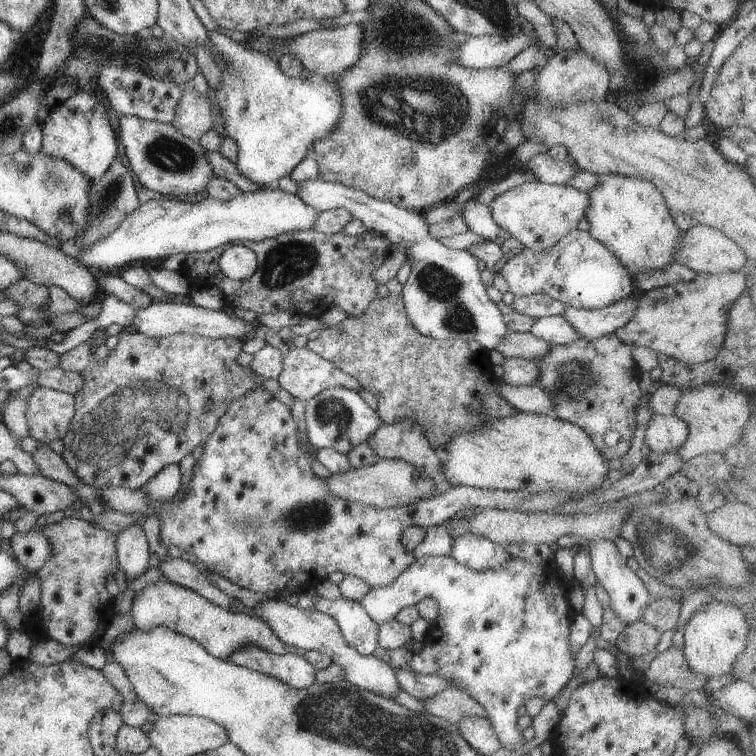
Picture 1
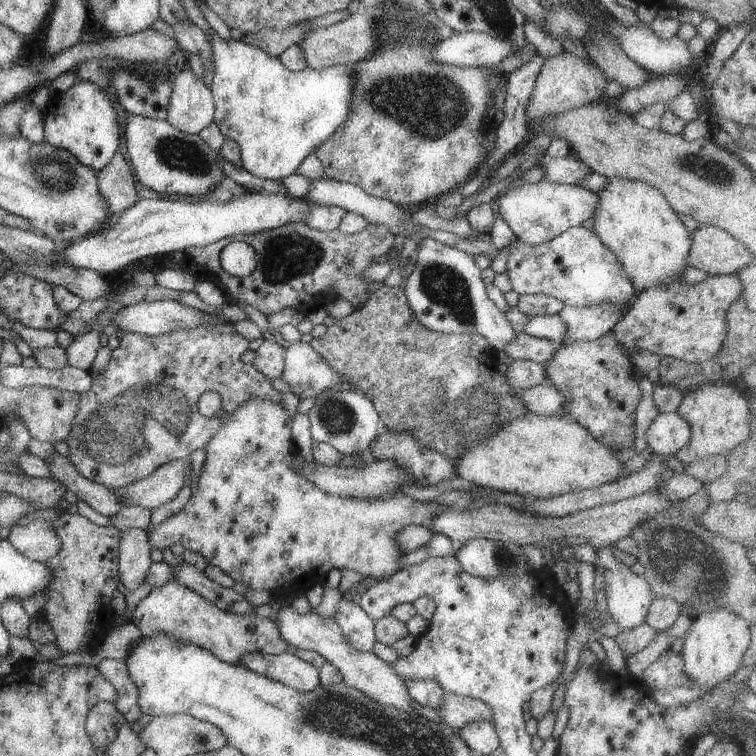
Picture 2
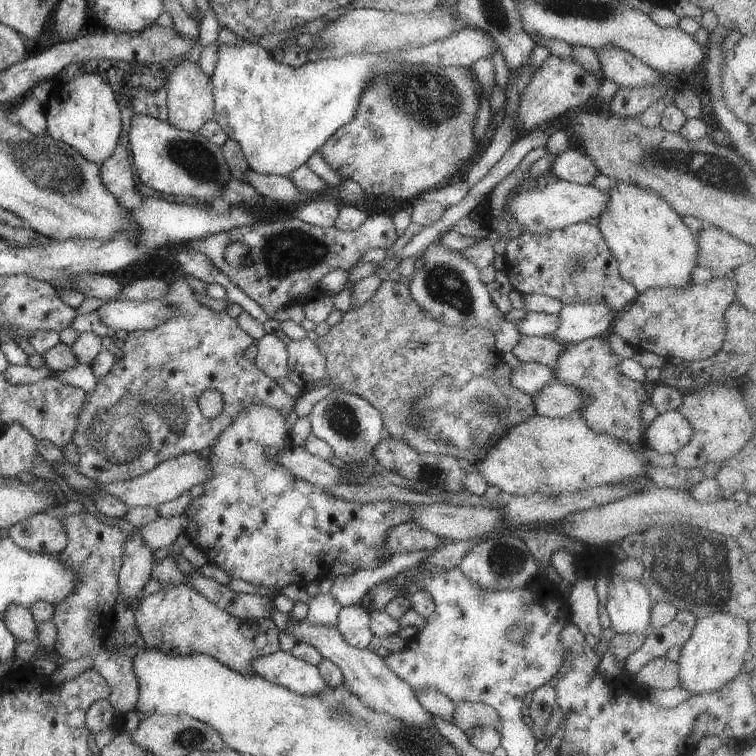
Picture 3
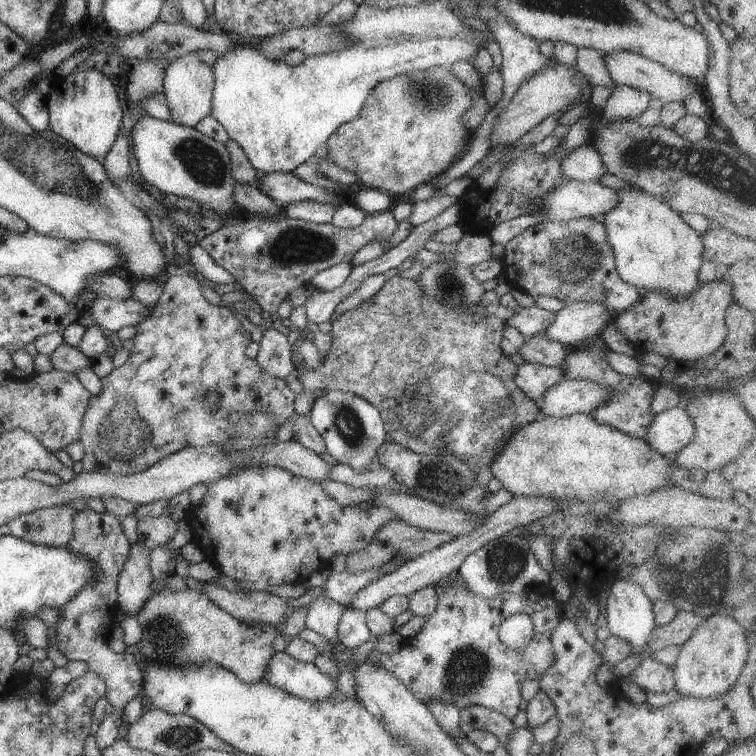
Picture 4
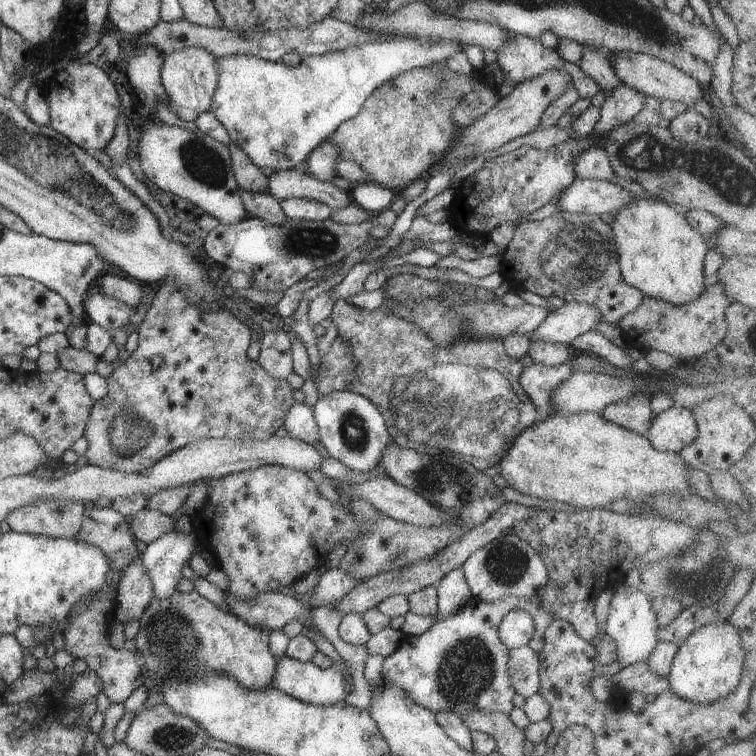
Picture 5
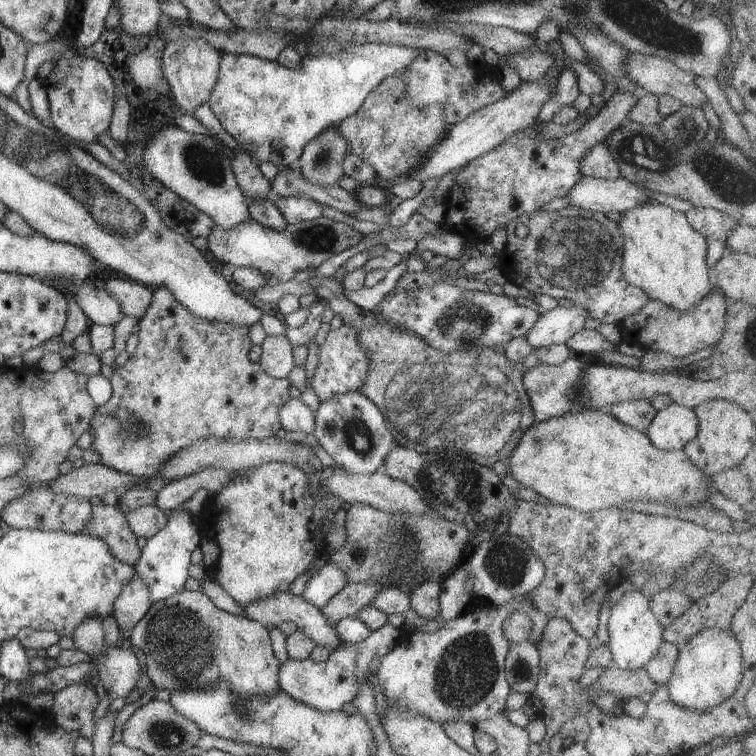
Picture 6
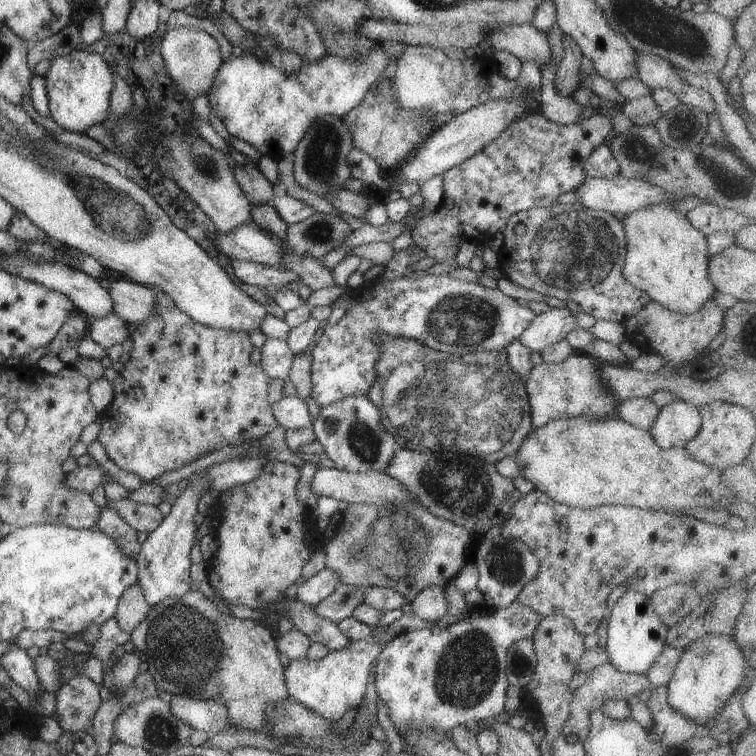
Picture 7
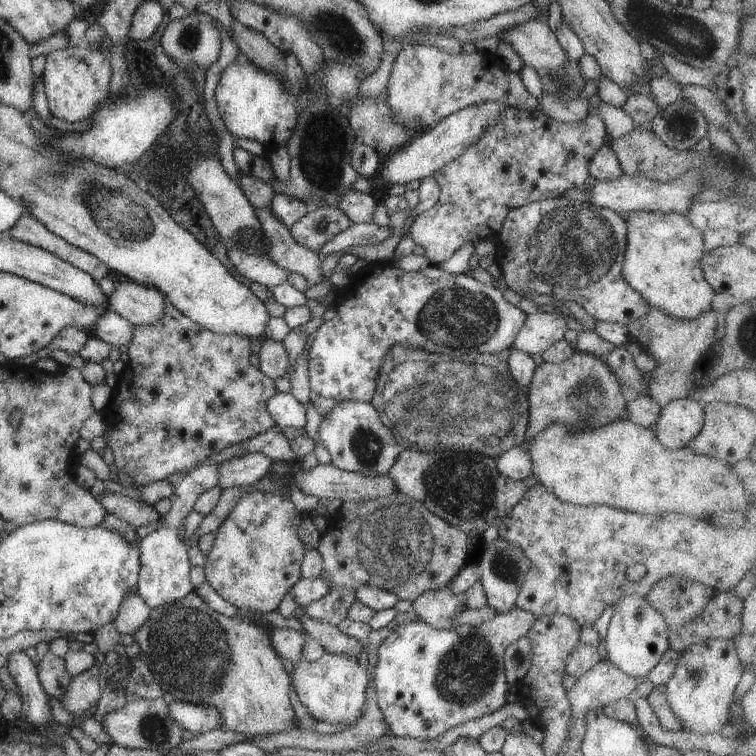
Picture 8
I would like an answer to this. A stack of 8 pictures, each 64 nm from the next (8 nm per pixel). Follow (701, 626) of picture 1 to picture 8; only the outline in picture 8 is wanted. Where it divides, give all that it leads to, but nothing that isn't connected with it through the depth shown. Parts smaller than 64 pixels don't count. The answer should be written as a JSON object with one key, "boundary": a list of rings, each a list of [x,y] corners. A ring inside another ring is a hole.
{"boundary":[[[707,639],[686,648],[680,653],[674,674],[666,682],[667,698],[674,716],[682,722],[682,731],[693,735],[720,733],[724,724],[730,720],[730,706],[734,703],[734,691],[745,672],[736,648],[731,640]]]}

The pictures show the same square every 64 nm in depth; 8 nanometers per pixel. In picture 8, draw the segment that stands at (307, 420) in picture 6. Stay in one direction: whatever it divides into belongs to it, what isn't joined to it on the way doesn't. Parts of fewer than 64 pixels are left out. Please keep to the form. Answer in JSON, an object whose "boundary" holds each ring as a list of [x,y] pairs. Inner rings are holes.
{"boundary":[[[276,392],[274,396],[270,396],[270,400],[266,400],[266,410],[279,427],[301,428],[307,423],[307,408],[300,404],[291,393]]]}

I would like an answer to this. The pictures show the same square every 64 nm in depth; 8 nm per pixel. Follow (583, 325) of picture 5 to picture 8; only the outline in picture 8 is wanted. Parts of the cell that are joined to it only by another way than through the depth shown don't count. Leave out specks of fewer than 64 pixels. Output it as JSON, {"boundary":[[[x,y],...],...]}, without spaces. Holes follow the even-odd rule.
{"boundary":[[[558,311],[527,314],[522,328],[510,344],[510,349],[516,348],[530,356],[542,355],[546,348],[564,339],[564,332],[569,327],[573,327],[572,321]]]}

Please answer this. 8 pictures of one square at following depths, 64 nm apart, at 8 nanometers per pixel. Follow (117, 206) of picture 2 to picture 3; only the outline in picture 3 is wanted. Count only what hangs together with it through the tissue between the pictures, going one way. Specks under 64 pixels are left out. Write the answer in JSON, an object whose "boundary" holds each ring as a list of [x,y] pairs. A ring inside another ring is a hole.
{"boundary":[[[120,141],[112,156],[102,165],[102,182],[108,186],[108,190],[114,194],[114,198],[121,199],[126,190],[134,189],[134,172],[132,164],[128,160],[126,147]]]}

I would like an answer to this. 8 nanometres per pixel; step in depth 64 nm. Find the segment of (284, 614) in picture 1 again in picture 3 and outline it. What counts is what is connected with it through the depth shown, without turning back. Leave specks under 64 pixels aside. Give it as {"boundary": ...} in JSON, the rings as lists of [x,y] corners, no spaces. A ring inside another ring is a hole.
{"boundary":[[[304,618],[300,622],[289,621],[286,632],[290,636],[294,636],[294,640],[297,642],[306,642],[312,648],[316,648],[323,658],[332,660],[343,673],[345,686],[355,696],[358,696],[364,705],[376,710],[376,712],[384,712],[392,718],[398,718],[402,724],[406,724],[410,728],[414,728],[414,726],[420,726],[420,728],[430,726],[432,728],[434,726],[432,714],[418,702],[412,688],[404,680],[398,678],[384,664],[384,660],[380,656],[376,656],[368,649],[358,649],[346,644],[346,640],[338,632],[337,626],[332,626],[332,628],[330,626],[316,626]]]}

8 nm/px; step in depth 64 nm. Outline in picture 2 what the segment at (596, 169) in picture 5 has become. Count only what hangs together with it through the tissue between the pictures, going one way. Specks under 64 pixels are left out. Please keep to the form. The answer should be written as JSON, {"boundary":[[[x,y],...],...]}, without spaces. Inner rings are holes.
{"boundary":[[[573,152],[562,158],[551,158],[545,154],[538,160],[538,165],[540,164],[544,167],[544,178],[554,183],[579,185],[587,175],[592,174],[590,168]]]}

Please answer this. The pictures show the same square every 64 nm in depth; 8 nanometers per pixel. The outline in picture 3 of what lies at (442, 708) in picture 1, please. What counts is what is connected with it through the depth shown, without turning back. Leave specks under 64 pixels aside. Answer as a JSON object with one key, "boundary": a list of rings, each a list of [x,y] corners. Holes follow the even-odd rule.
{"boundary":[[[455,702],[456,712],[452,716],[451,723],[464,732],[473,727],[488,726],[499,733],[502,728],[502,720],[494,708],[478,702]]]}

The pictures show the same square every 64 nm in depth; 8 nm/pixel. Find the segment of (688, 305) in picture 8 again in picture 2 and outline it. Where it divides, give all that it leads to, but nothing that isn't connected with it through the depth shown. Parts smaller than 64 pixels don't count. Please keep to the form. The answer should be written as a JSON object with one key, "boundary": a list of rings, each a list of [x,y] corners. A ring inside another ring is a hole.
{"boundary":[[[612,178],[608,182],[608,186],[604,188],[604,190],[599,192],[600,204],[598,208],[596,208],[596,212],[594,212],[594,220],[596,223],[594,224],[593,232],[598,234],[598,238],[602,240],[602,243],[611,251],[614,252],[616,259],[622,264],[622,270],[624,274],[630,278],[633,286],[639,291],[644,291],[648,288],[651,288],[653,285],[662,285],[666,286],[667,284],[672,284],[672,282],[678,282],[686,269],[688,264],[688,254],[690,254],[690,248],[692,248],[692,236],[688,231],[688,228],[682,223],[680,217],[677,216],[676,212],[670,208],[670,204],[668,204],[668,200],[664,196],[662,196],[662,192],[658,192],[654,186],[650,186],[646,182],[640,182],[640,180],[622,180],[620,178]]]}

